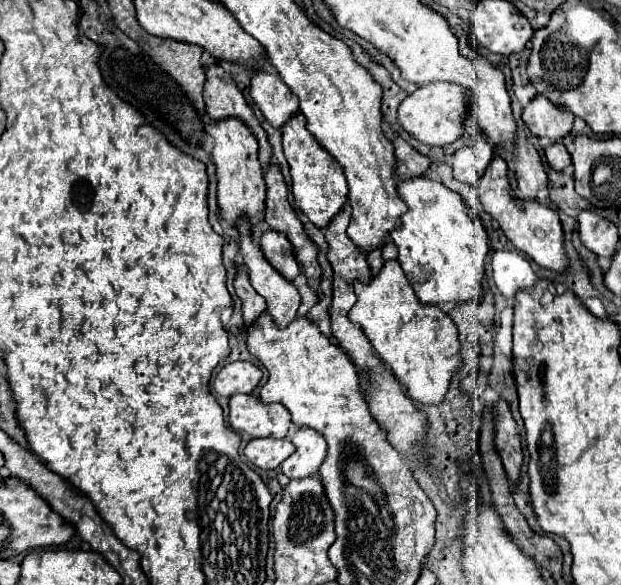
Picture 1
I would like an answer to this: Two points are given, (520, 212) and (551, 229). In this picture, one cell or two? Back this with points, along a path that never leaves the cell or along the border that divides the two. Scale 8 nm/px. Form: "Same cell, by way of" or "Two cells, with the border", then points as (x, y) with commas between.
Same cell, by way of (527, 219)

